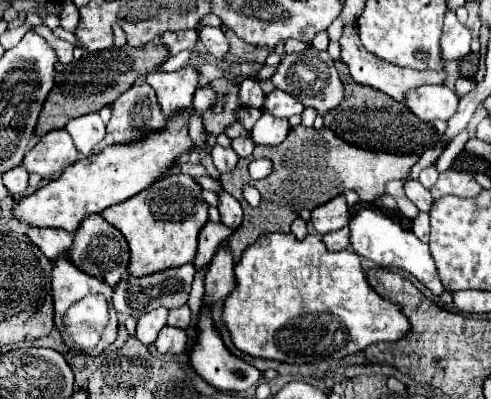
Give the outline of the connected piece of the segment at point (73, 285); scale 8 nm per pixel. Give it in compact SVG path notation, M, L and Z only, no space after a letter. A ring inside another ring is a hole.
M66 253L56 257L50 277L52 277L52 295L54 295L54 319L58 329L62 329L62 317L66 315L66 309L72 303L80 301L82 297L102 293L106 301L112 299L112 287L100 281L98 277L92 277L74 267Z

